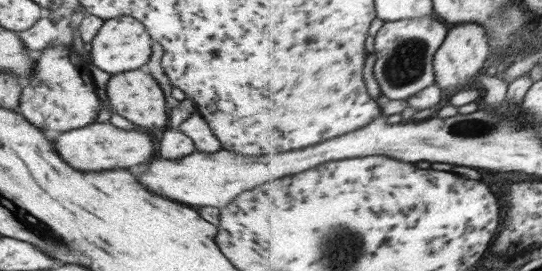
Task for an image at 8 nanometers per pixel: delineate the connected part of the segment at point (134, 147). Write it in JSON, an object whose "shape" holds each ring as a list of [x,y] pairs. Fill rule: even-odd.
{"shape":[[[109,121],[104,123],[98,123],[98,122],[92,122],[88,125],[85,125],[81,128],[76,128],[70,131],[65,131],[58,134],[48,134],[48,139],[54,144],[53,150],[56,150],[58,155],[58,159],[62,159],[62,163],[66,163],[66,165],[70,165],[72,167],[72,170],[74,171],[82,171],[82,173],[98,173],[98,171],[108,171],[108,170],[115,170],[118,169],[127,169],[129,167],[132,167],[133,165],[138,165],[141,163],[146,163],[150,161],[150,156],[156,154],[156,150],[154,149],[154,143],[152,142],[152,138],[146,134],[145,130],[137,128],[130,128],[129,130],[125,130],[124,128],[116,127],[115,125],[112,125]]]}

